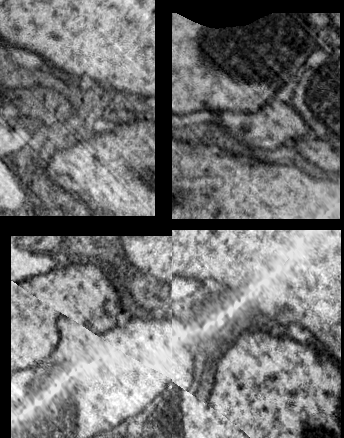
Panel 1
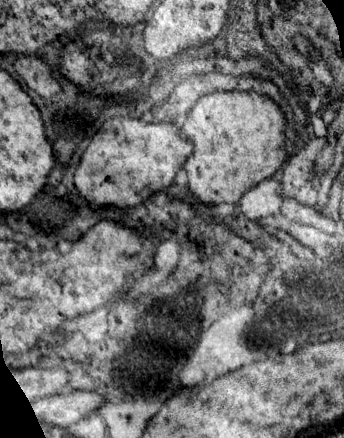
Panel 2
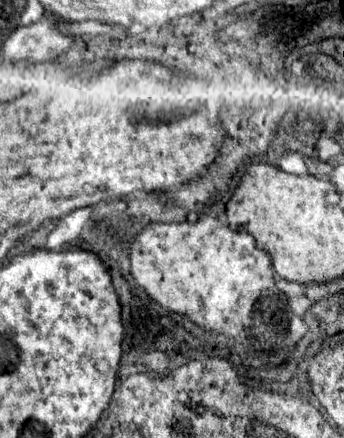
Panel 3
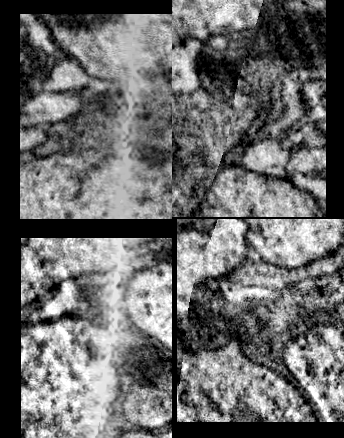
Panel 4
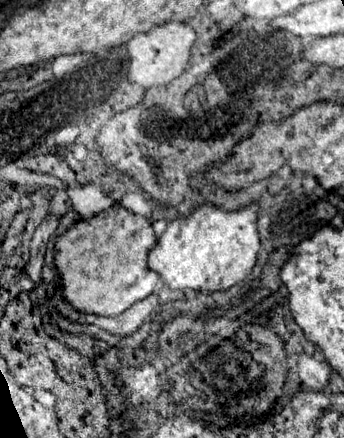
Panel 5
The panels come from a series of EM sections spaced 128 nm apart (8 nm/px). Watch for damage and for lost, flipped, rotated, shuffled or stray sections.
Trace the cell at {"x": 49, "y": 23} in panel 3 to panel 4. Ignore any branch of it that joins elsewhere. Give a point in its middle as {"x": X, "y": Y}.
{"x": 43, "y": 110}

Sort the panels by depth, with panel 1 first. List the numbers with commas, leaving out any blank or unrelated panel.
1, 3, 4, 2, 5

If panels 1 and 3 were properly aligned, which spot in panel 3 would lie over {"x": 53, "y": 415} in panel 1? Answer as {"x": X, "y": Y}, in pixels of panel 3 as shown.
{"x": 264, "y": 335}

